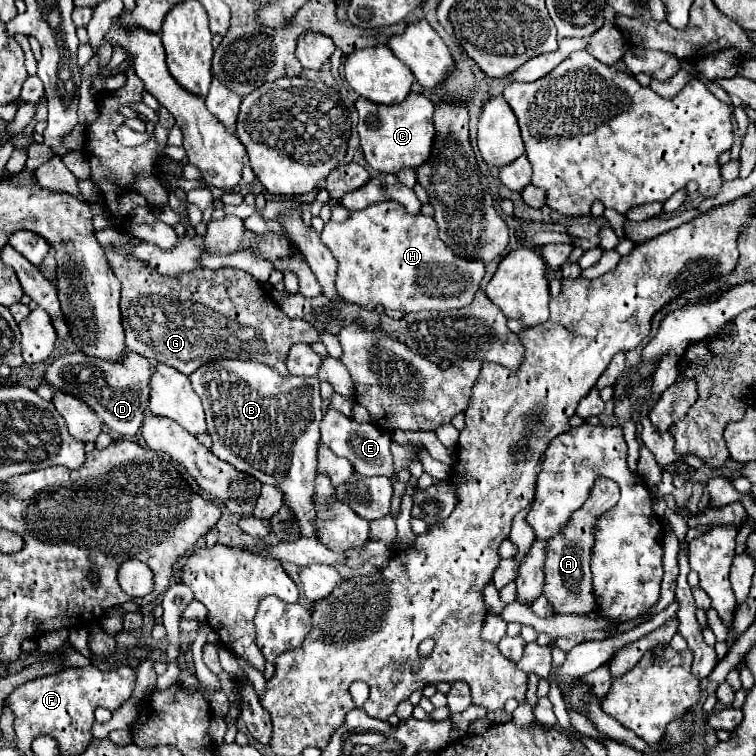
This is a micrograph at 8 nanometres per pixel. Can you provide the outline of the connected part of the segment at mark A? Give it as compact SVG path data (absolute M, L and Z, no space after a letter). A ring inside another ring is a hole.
M597 480L585 504L577 512L573 512L565 528L549 540L543 594L549 598L557 614L595 616L595 598L591 596L591 568L589 568L595 544L595 526L599 516L603 516L609 508L613 508L617 500L619 500L619 486L613 480Z

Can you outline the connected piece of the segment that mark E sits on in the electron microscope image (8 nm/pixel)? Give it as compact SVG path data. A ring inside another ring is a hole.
M327 410L321 420L321 442L329 446L337 456L347 458L355 472L361 476L395 476L393 454L391 454L391 436L383 428L375 428L375 424L359 424L353 418L343 416L341 412Z

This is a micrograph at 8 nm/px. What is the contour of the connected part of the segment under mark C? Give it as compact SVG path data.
M409 92L407 98L393 106L381 106L365 98L357 98L359 138L367 164L379 172L397 172L399 168L417 168L429 158L433 144L433 102L425 94Z

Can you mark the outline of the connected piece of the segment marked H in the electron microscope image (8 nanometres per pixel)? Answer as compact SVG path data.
M395 200L377 202L377 204L371 204L371 206L363 208L363 210L357 210L357 212L353 212L345 222L341 222L341 224L335 224L335 222L329 220L329 222L325 224L323 232L321 232L321 240L323 240L323 244L333 252L333 256L337 258L337 264L339 264L339 268L337 268L337 280L335 280L335 290L337 290L337 294L339 294L341 298L353 302L353 304L359 304L359 306L367 308L367 310L375 310L377 304L381 304L383 308L401 310L401 312L405 312L405 314L407 314L407 312L423 312L423 310L429 310L429 312L431 312L431 310L459 310L459 308L471 304L471 300L473 300L475 292L479 290L479 284L481 284L481 280L483 280L483 276L485 276L485 266L479 264L479 260L469 262L469 260L457 258L457 256L439 240L439 236L437 236L437 224L435 224L435 220L433 220L431 216L425 216L425 214L409 214L409 212L405 210L405 206L399 204L399 202L395 202Z

